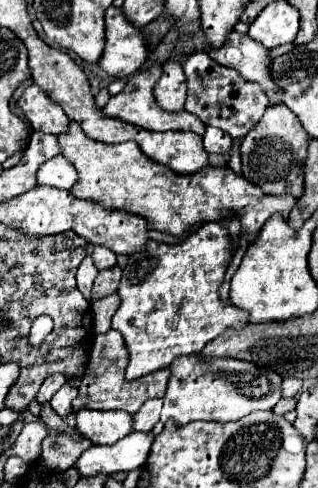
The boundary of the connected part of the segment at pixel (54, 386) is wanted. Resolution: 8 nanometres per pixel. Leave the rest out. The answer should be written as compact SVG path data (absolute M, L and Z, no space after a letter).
M59 373L49 375L49 377L45 379L45 383L41 385L39 393L37 393L37 403L39 403L39 405L49 403L51 397L53 397L53 393L55 393L61 385L65 385L65 375L59 375Z

